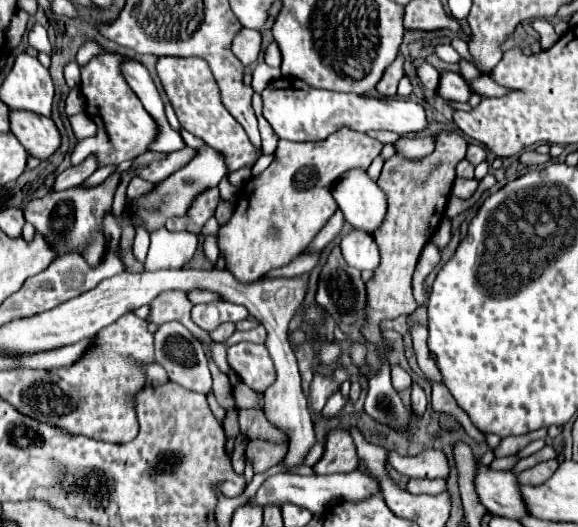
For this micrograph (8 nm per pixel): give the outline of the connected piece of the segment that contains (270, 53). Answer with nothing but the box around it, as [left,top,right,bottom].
[264,42,282,68]

